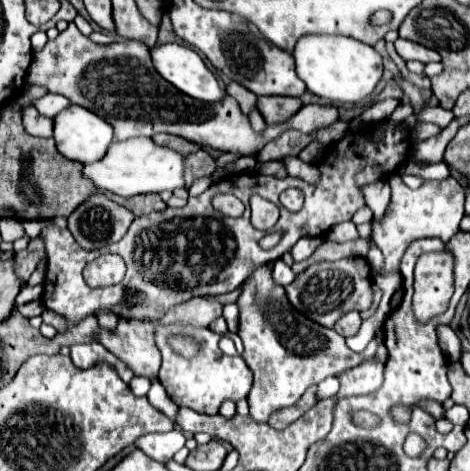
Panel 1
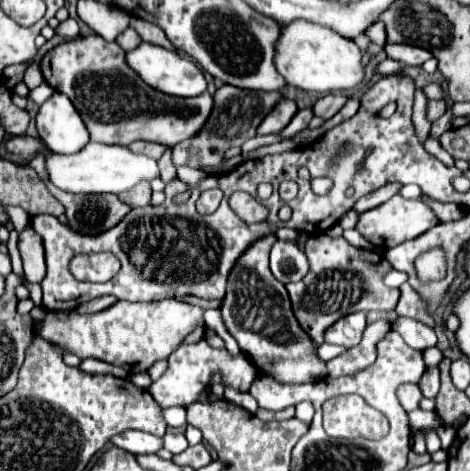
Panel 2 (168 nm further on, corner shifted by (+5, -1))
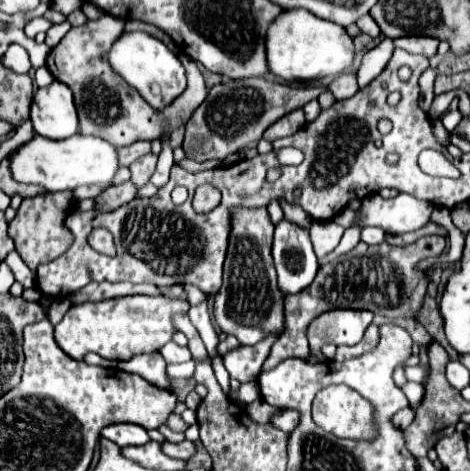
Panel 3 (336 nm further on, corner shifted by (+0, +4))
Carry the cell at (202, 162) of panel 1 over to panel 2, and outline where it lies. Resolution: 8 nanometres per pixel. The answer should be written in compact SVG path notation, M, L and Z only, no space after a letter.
M223 85L213 95L213 111L203 125L203 131L195 135L193 139L187 139L173 147L173 163L175 165L189 165L189 167L205 167L205 165L219 165L223 159L223 153L231 147L241 147L247 139L255 137L255 129L265 119L267 113L279 103L283 95L279 91L267 93L267 91L249 91L249 89L237 89L233 85Z

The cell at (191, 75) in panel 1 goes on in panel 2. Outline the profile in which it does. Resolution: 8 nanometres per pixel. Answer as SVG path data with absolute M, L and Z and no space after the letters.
M141 43L139 47L135 47L135 51L127 51L125 53L127 65L149 85L155 87L157 91L163 91L165 95L173 95L173 97L195 97L201 95L207 89L205 77L201 73L201 69L197 67L197 63L181 57L179 53L167 51L165 47L153 45L153 43Z

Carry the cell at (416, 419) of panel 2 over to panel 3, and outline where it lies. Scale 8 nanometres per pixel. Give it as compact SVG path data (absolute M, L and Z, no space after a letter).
M408 406L408 408L400 410L400 412L398 412L398 414L392 418L392 422L396 422L396 424L398 424L398 426L404 430L404 428L408 428L408 426L412 424L414 416L416 416L416 412L414 412L414 410Z

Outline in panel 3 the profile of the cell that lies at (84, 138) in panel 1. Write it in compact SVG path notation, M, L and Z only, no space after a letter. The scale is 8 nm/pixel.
M54 80L48 88L40 88L32 98L30 120L36 134L50 140L66 140L80 132L72 90Z

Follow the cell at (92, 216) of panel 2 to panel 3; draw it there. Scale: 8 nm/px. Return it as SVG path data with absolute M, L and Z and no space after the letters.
M124 182L118 186L114 184L94 198L94 210L112 212L112 210L132 202L136 196L138 196L138 190L136 190L136 186L132 186L132 182Z

